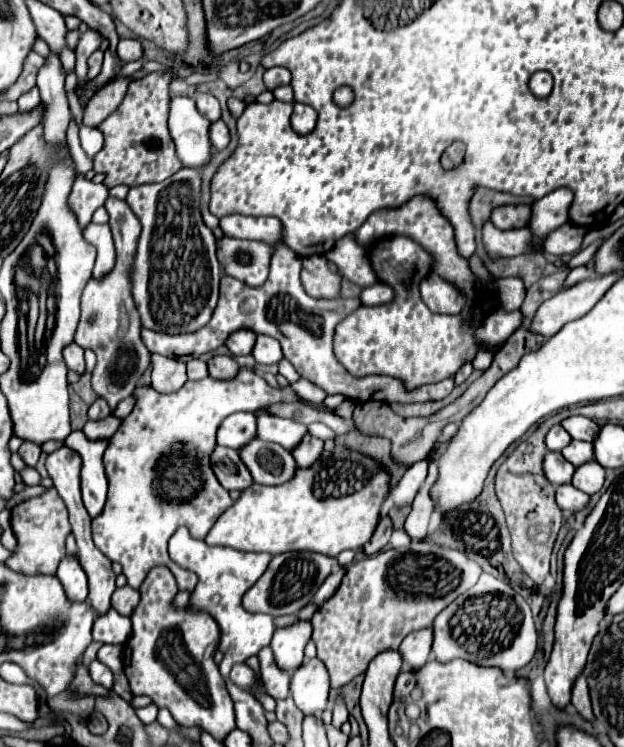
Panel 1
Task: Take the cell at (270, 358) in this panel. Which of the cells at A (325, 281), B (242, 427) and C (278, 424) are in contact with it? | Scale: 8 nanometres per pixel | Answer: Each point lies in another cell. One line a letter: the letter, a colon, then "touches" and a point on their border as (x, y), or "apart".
A: apart
B: apart
C: apart

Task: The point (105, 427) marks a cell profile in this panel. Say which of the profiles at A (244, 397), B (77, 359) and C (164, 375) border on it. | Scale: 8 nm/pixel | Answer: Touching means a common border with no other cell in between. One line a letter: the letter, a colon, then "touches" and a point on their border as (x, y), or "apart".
A: touches (117, 430)
B: apart
C: apart

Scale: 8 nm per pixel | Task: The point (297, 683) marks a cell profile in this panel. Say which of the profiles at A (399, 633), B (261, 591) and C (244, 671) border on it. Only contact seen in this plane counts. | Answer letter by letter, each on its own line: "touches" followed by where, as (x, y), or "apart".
A: touches (326, 668)
B: apart
C: apart

